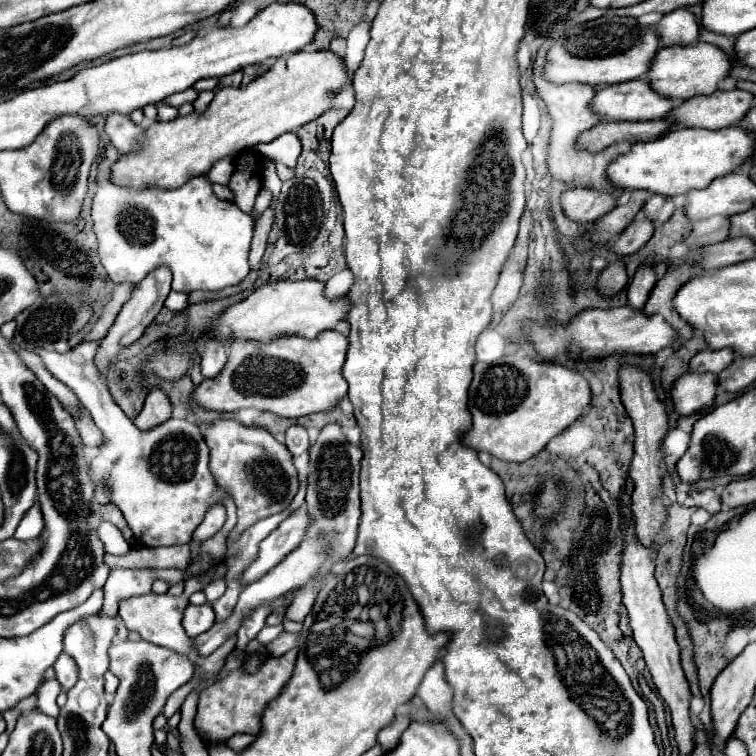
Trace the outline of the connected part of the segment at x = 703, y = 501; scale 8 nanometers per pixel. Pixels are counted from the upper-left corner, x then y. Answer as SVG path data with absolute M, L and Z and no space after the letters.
M693 490L693 492L687 496L685 506L705 508L705 510L713 516L713 514L717 514L717 512L721 510L721 498L719 498L717 490L703 490L703 492Z

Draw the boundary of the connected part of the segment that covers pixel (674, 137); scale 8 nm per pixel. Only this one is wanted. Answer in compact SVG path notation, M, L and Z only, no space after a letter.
M673 126L663 136L651 142L635 142L629 152L619 154L607 166L607 178L621 190L647 190L661 196L677 196L695 188L707 188L711 180L727 176L735 168L743 166L747 156L755 150L753 134L733 126L723 130L701 130Z

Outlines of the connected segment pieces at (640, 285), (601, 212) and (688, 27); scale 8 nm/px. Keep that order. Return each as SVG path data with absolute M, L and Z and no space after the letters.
M643 266L637 270L633 282L629 284L629 290L627 290L627 298L629 298L629 306L635 308L635 310L643 310L647 298L649 298L649 292L651 288L655 286L657 282L657 274L651 266Z
M573 188L561 194L563 214L573 222L595 222L605 216L615 206L615 198L611 194Z
M679 8L675 12L663 14L663 18L655 24L655 32L659 34L661 46L693 44L699 36L699 24L689 10Z

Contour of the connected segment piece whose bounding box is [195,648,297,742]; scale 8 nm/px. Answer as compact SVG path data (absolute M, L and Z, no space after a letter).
M297 648L289 650L279 658L267 656L255 674L247 674L243 672L243 668L237 668L229 676L225 676L221 682L203 690L199 694L195 728L203 732L211 742L217 742L217 740L225 742L235 734L259 734L261 714L265 706L271 700L275 700L281 694L283 686L291 680L295 658L297 658Z

